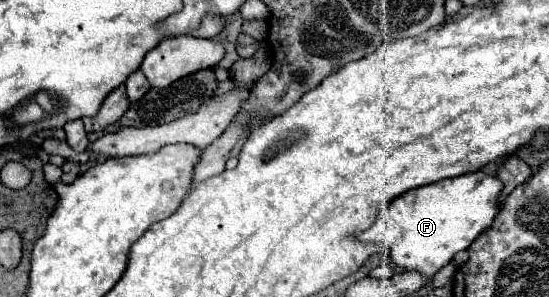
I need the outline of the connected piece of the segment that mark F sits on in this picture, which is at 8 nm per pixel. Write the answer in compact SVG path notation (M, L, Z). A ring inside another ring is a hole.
M482 170L408 190L394 198L382 210L376 224L358 234L358 240L384 244L396 266L402 270L418 270L422 276L432 278L454 258L454 254L466 250L482 232L490 230L500 212L498 196L502 190L502 180L496 174L486 174Z

